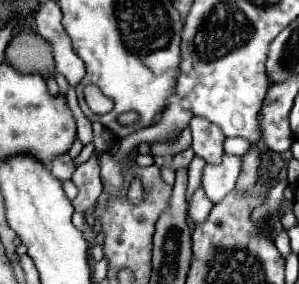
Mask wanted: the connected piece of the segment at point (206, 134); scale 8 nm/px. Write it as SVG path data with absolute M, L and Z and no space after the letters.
M194 116L190 120L190 130L192 130L194 154L204 158L208 164L218 164L218 160L222 160L224 140L226 140L222 130L200 116Z

